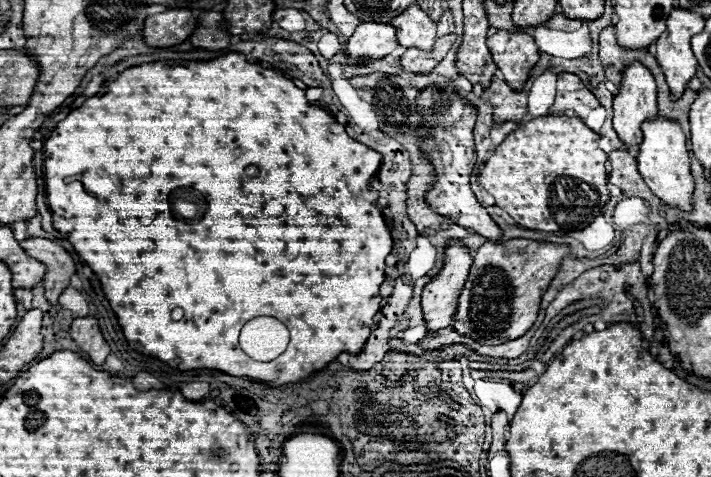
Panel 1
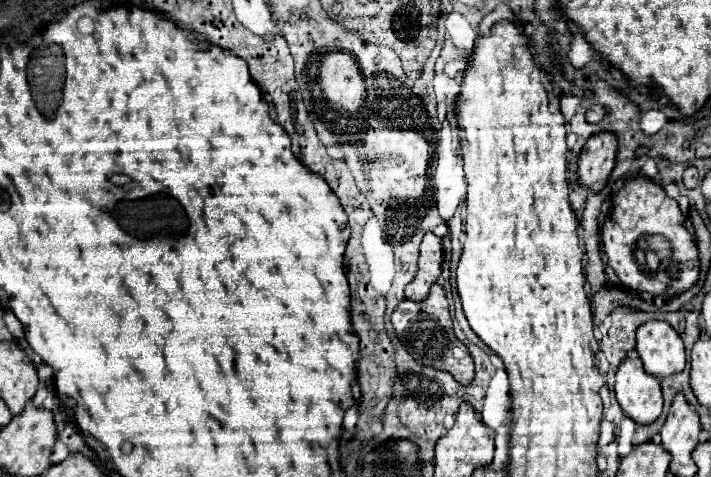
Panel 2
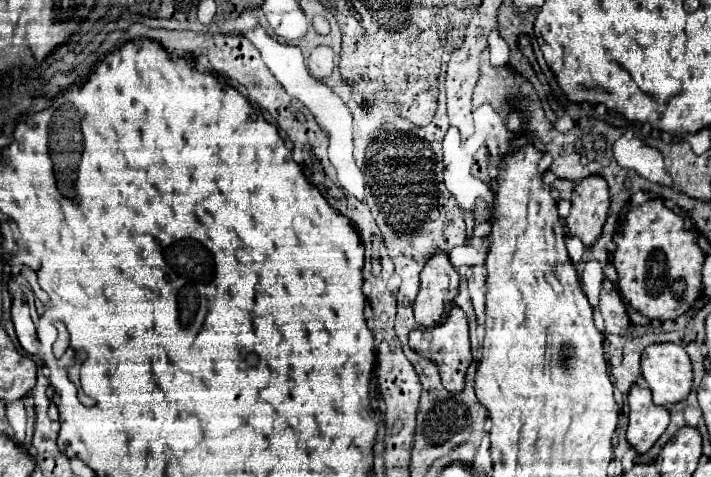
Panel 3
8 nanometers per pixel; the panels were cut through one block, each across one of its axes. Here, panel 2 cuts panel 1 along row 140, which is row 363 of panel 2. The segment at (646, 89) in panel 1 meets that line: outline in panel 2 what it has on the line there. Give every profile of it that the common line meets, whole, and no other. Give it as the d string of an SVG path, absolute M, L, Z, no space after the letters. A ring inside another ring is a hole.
M626 358L616 372L616 400L636 424L652 424L662 414L660 380L646 374L640 358Z

